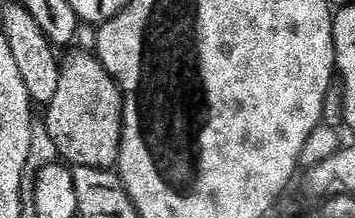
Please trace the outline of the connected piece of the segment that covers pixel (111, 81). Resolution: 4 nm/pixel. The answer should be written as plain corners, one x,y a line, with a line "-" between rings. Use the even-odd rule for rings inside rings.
75,49
71,53
72,55
68,59
64,58
62,60
59,69
59,80
57,81
57,93
53,97
53,101
45,109
45,115
47,115
45,116
45,122
49,129
49,137
53,137
53,142
57,145
60,160
66,161
71,167
88,166
91,169
110,171
118,164
119,154
121,153
121,141
123,140
123,93
119,90
119,84
115,82
115,78
105,69
103,62
92,52

